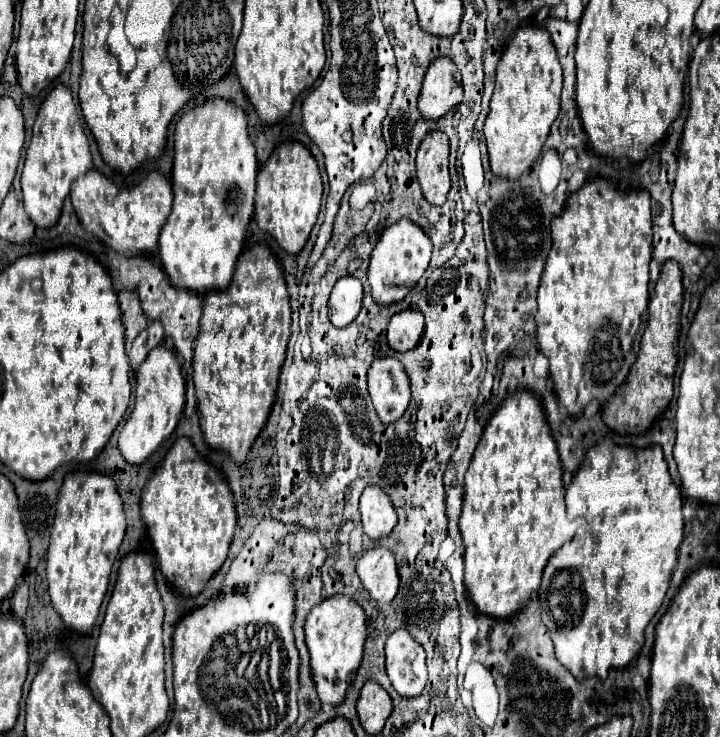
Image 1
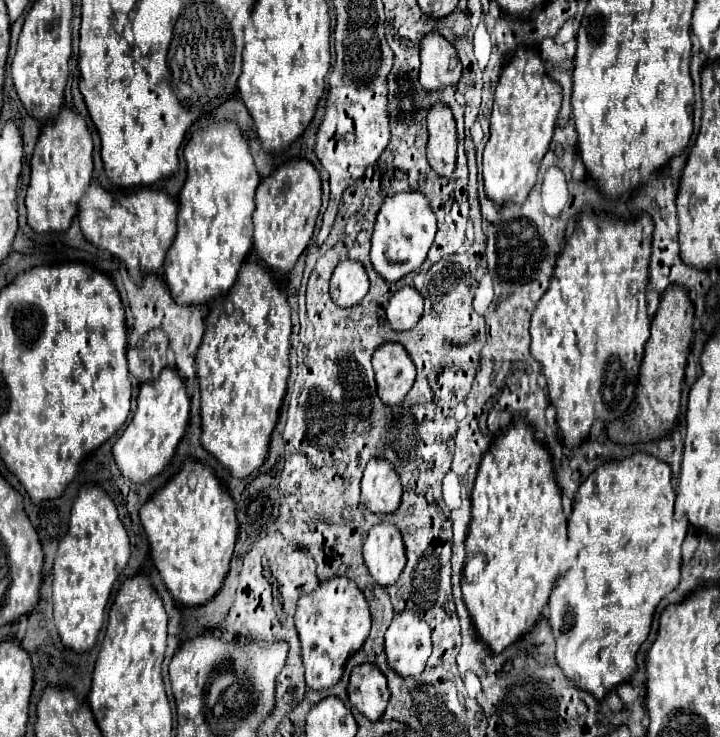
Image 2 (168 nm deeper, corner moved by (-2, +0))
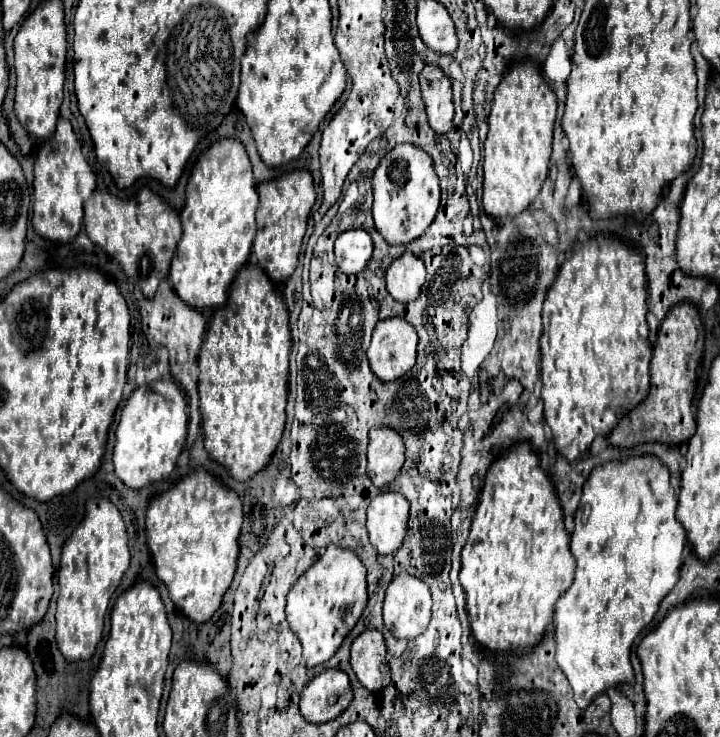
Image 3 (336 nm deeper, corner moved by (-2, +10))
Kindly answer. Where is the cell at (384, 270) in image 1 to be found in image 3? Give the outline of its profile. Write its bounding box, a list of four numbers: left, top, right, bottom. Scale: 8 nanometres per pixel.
[372,144,440,246]

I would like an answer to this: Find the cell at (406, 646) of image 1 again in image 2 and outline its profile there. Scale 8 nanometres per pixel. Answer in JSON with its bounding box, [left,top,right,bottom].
[384,612,432,678]

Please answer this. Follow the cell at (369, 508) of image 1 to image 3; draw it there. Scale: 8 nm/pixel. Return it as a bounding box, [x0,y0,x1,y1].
[368,426,404,488]

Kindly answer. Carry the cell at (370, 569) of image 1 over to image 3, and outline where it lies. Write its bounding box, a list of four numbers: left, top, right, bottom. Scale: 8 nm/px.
[368,494,410,554]

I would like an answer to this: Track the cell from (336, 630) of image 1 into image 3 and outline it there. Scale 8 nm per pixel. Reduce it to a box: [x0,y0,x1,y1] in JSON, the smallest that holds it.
[286,546,366,668]

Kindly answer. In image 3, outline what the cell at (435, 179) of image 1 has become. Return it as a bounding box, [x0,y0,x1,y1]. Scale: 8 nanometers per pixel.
[420,66,454,134]

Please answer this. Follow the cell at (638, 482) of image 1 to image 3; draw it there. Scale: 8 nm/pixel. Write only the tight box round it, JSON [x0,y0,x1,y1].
[554,454,686,708]

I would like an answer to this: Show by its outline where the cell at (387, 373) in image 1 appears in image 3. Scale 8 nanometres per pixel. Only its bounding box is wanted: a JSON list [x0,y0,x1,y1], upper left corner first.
[368,318,416,382]

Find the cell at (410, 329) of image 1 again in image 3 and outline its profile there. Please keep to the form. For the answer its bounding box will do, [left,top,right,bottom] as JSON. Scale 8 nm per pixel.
[386,252,426,304]

